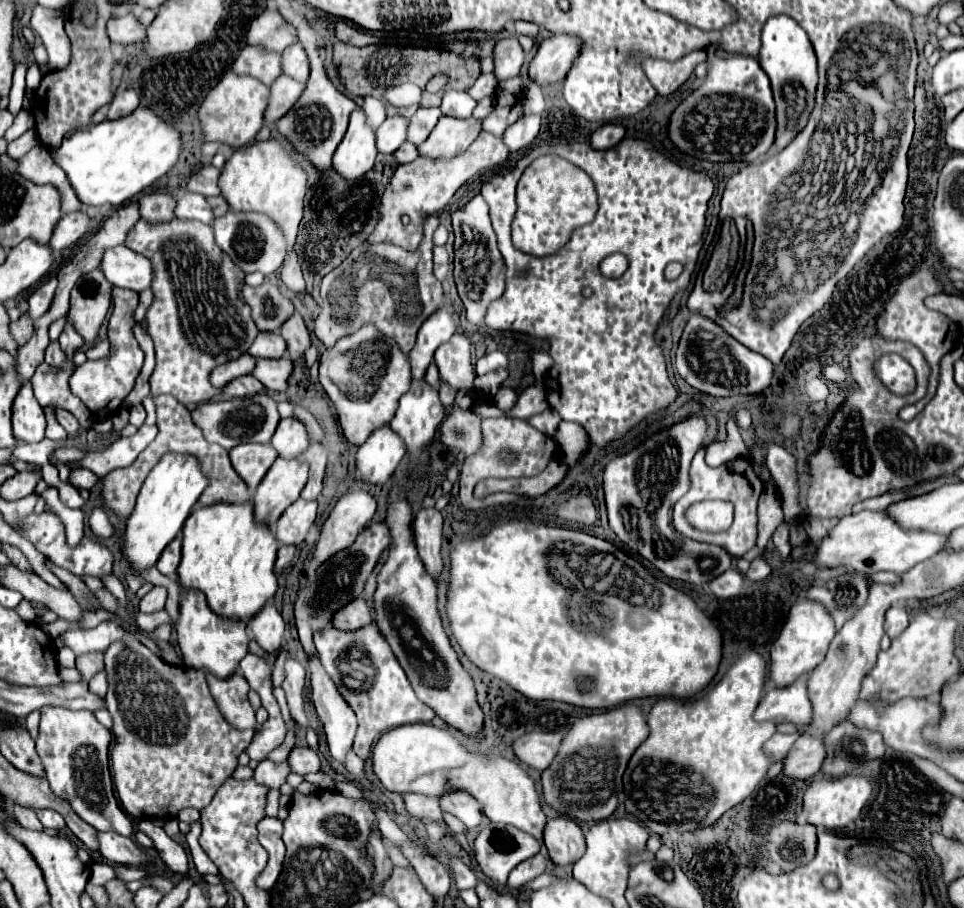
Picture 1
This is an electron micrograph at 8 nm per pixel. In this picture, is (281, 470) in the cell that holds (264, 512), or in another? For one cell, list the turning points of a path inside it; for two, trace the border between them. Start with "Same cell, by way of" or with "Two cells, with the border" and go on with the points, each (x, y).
Same cell, by way of (264, 504), (277, 488)

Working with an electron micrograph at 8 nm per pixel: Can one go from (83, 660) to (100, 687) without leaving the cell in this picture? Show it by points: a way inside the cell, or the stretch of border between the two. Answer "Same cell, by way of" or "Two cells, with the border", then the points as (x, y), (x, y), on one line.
Two cells, with the border (88, 682), (96, 673), (98, 673), (98, 671), (101, 671), (104, 668)

